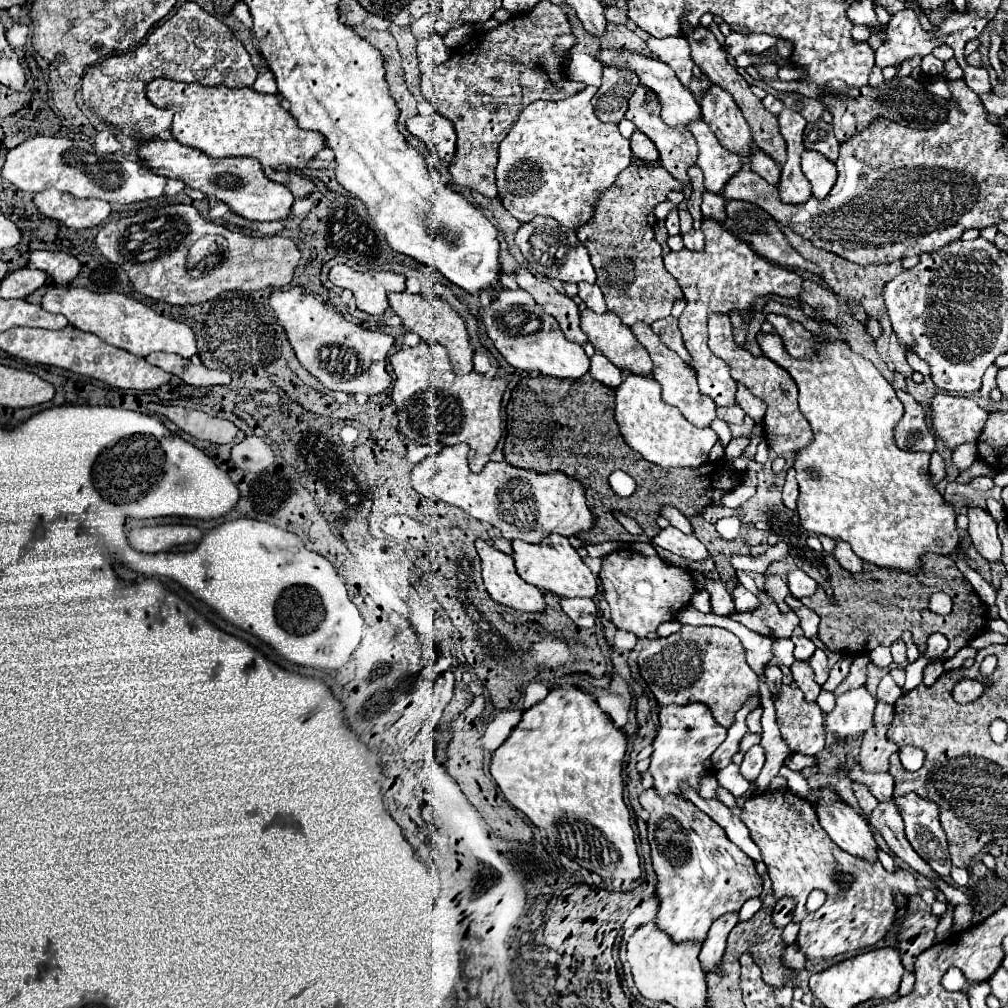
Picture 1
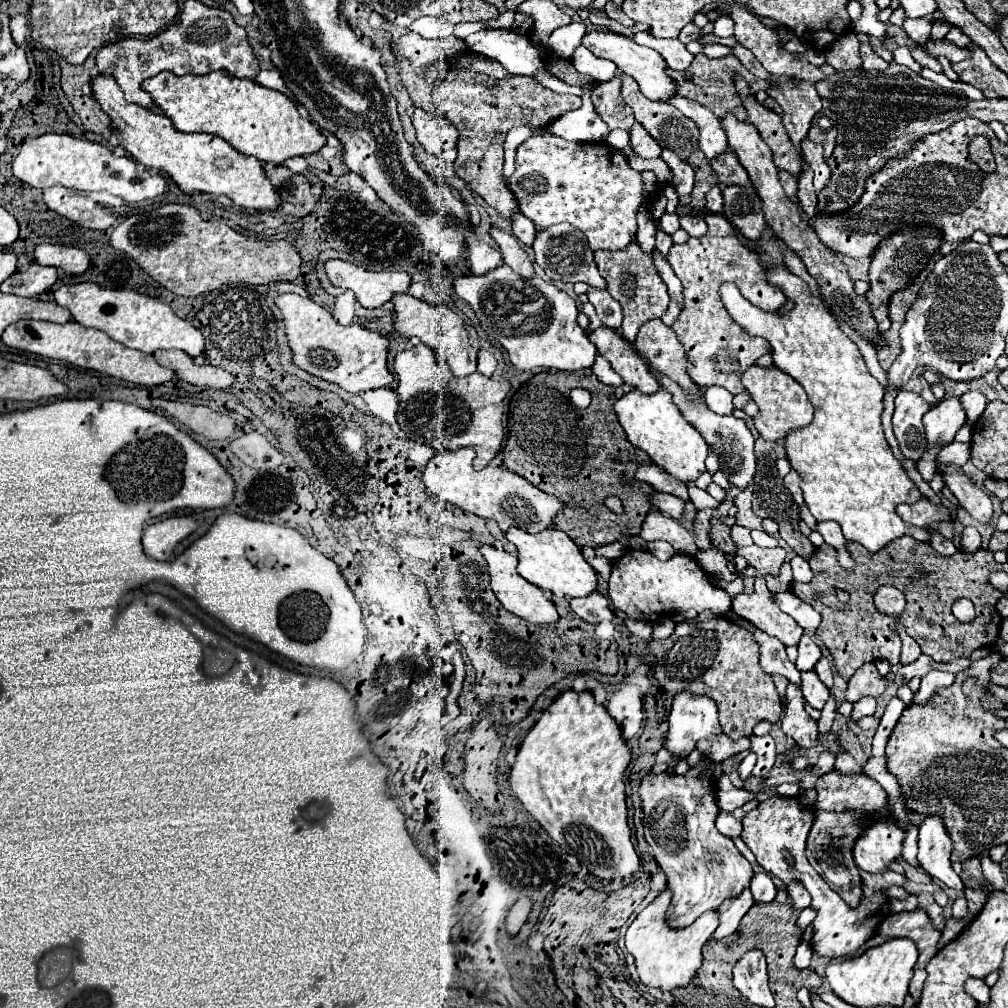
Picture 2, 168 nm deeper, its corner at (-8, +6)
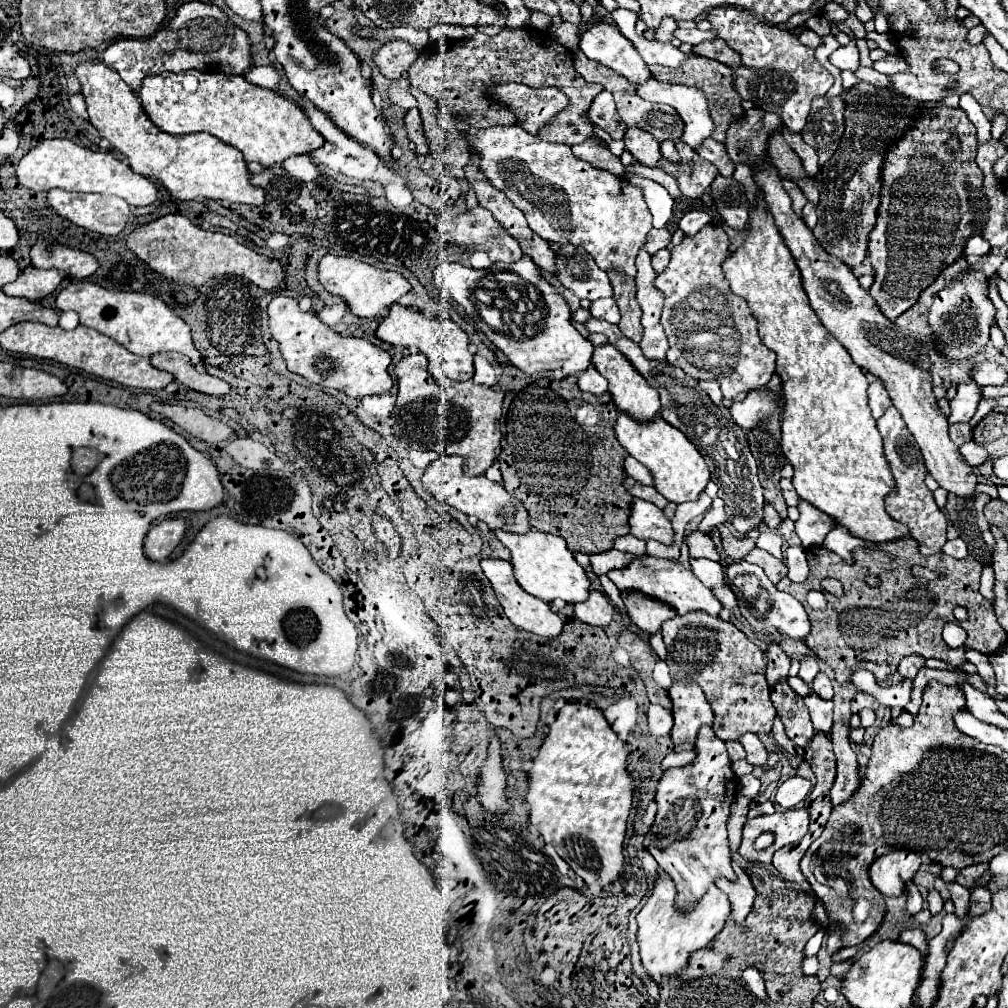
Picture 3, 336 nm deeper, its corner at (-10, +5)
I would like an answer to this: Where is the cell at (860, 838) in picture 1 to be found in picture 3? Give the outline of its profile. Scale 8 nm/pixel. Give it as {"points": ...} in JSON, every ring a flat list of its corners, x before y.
{"points":[[893,850,873,862,869,876,883,896,901,896,921,866,921,856,909,850]]}

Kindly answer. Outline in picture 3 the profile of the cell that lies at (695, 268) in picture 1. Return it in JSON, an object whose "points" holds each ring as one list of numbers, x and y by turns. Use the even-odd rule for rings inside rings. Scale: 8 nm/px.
{"points":[[707,224,699,234,685,236,681,244,671,248,671,262,667,264,663,274,655,276,653,286,665,296,665,306,661,312,661,326,669,342,665,360,681,368,695,380,717,380,721,384,723,396,733,398,739,392,749,392,769,382,769,378,775,374,775,352,767,350,767,346,761,344,757,334,757,320,747,308,745,300,729,290,729,284,721,270,721,264,727,258,727,254,729,250,727,250,725,230,721,226],[695,356,707,356,705,362,711,370,697,368]]}

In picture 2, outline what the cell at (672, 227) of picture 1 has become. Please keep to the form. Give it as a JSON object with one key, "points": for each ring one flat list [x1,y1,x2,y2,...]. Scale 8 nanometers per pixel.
{"points":[[665,213,661,217,661,227,665,229,665,233,673,235,679,229,679,215,677,213]]}

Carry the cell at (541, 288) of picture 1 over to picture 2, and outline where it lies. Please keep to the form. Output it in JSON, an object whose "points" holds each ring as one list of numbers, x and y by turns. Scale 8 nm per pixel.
{"points":[[491,227,491,237,499,245,501,255,503,255,503,261,513,271,517,271,523,277,533,277,535,275,535,269,533,269,531,259,527,257,527,253,523,251,521,243,511,233,505,233,505,231,499,231,497,227]]}

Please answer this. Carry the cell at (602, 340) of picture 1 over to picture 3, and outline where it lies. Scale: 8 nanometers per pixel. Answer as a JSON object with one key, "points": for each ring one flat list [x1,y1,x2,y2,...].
{"points":[[603,344,603,346,595,348,591,362,593,362,593,366,597,368,597,372,603,374,603,378,607,378,607,382,609,382,607,392,611,394,615,406,617,406,621,412,625,412,627,416,635,418,637,422,649,422,649,420,653,420,653,418,659,414,661,404,659,404,657,392,655,392,655,390,649,390,647,382,643,382,643,378,639,376,639,372,633,370,633,366,627,362,627,358,623,358,623,356,619,354,619,350,615,350,615,346]]}

